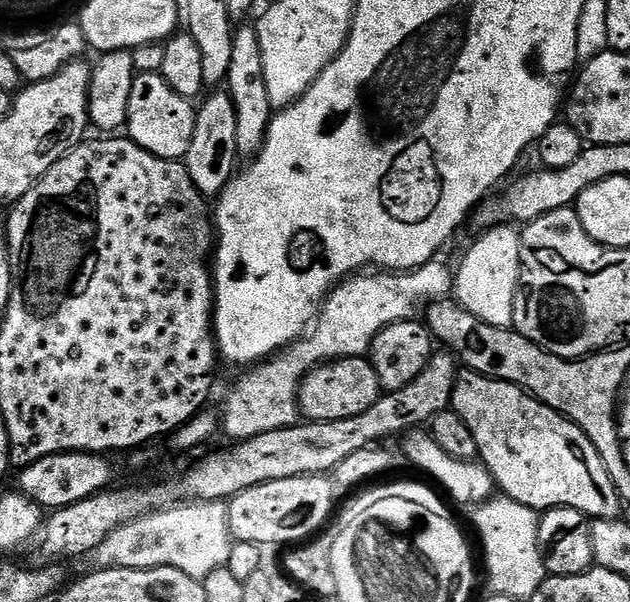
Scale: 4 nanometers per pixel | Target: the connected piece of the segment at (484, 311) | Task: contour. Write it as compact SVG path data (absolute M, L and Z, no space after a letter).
M506 224L484 231L480 237L466 252L461 267L456 267L455 301L480 322L508 330L513 324L517 288L521 285L521 236L516 225Z

